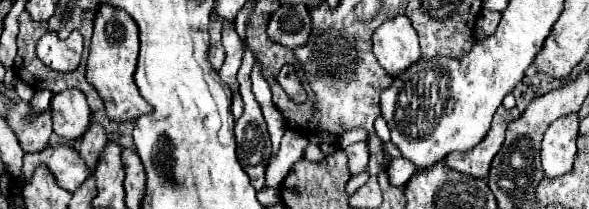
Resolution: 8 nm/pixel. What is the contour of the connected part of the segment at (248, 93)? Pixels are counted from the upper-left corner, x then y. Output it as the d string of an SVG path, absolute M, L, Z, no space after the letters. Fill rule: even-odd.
M244 45L244 47L246 47L244 59L242 59L242 67L238 71L238 83L240 83L240 95L242 95L242 101L244 101L244 113L236 121L234 135L236 135L238 161L240 161L242 169L248 173L254 189L260 191L266 185L266 167L268 167L270 157L272 157L272 143L270 143L270 135L268 135L268 129L266 129L266 121L262 117L262 109L260 109L258 101L254 99L254 93L250 89L250 71L252 71L252 65L254 65L254 55L250 53L248 45Z

